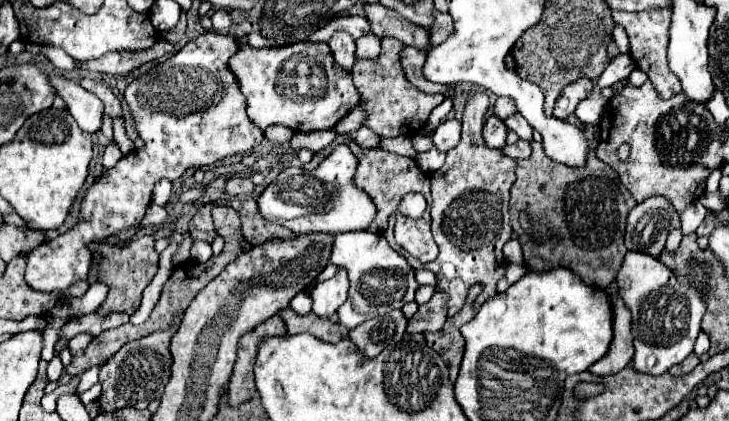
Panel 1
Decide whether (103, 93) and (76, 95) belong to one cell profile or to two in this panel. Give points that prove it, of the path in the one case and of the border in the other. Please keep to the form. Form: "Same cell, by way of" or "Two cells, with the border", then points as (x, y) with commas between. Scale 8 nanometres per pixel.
Two cells, with the border (77, 79), (78, 83), (85, 87), (85, 90), (92, 92), (101, 100), (104, 106), (104, 113)

